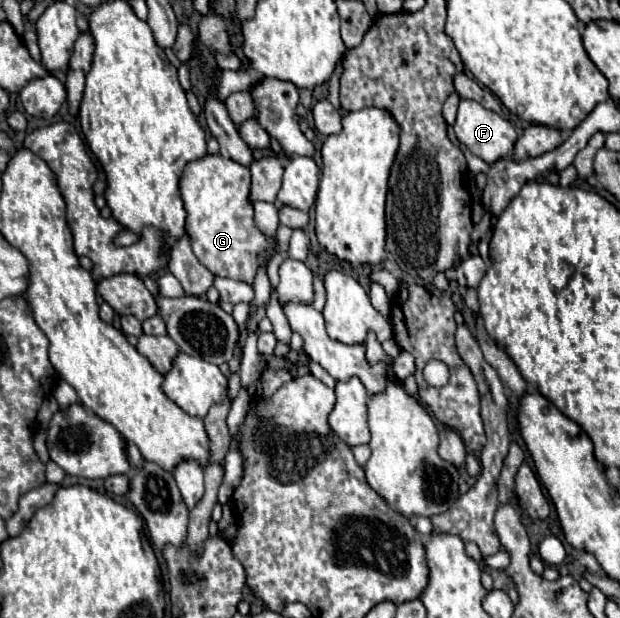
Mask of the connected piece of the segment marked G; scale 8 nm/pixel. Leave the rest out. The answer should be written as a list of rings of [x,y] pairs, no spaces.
[[[205,155],[187,163],[181,177],[181,197],[187,211],[187,233],[191,237],[197,259],[219,277],[231,277],[253,283],[257,271],[257,255],[273,247],[271,241],[255,227],[253,207],[249,205],[249,169],[221,155]]]

